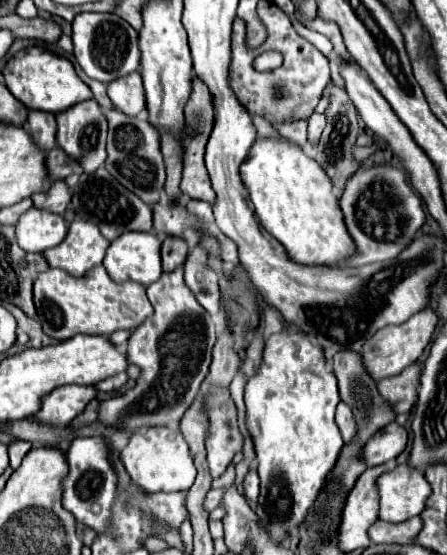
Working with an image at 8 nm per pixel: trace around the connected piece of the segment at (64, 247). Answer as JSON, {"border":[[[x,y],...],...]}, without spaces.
{"border":[[[73,220],[69,226],[67,238],[55,246],[45,250],[45,258],[51,268],[67,270],[73,276],[85,276],[87,270],[101,264],[105,252],[109,248],[109,240],[101,236],[99,228],[89,220]]]}

